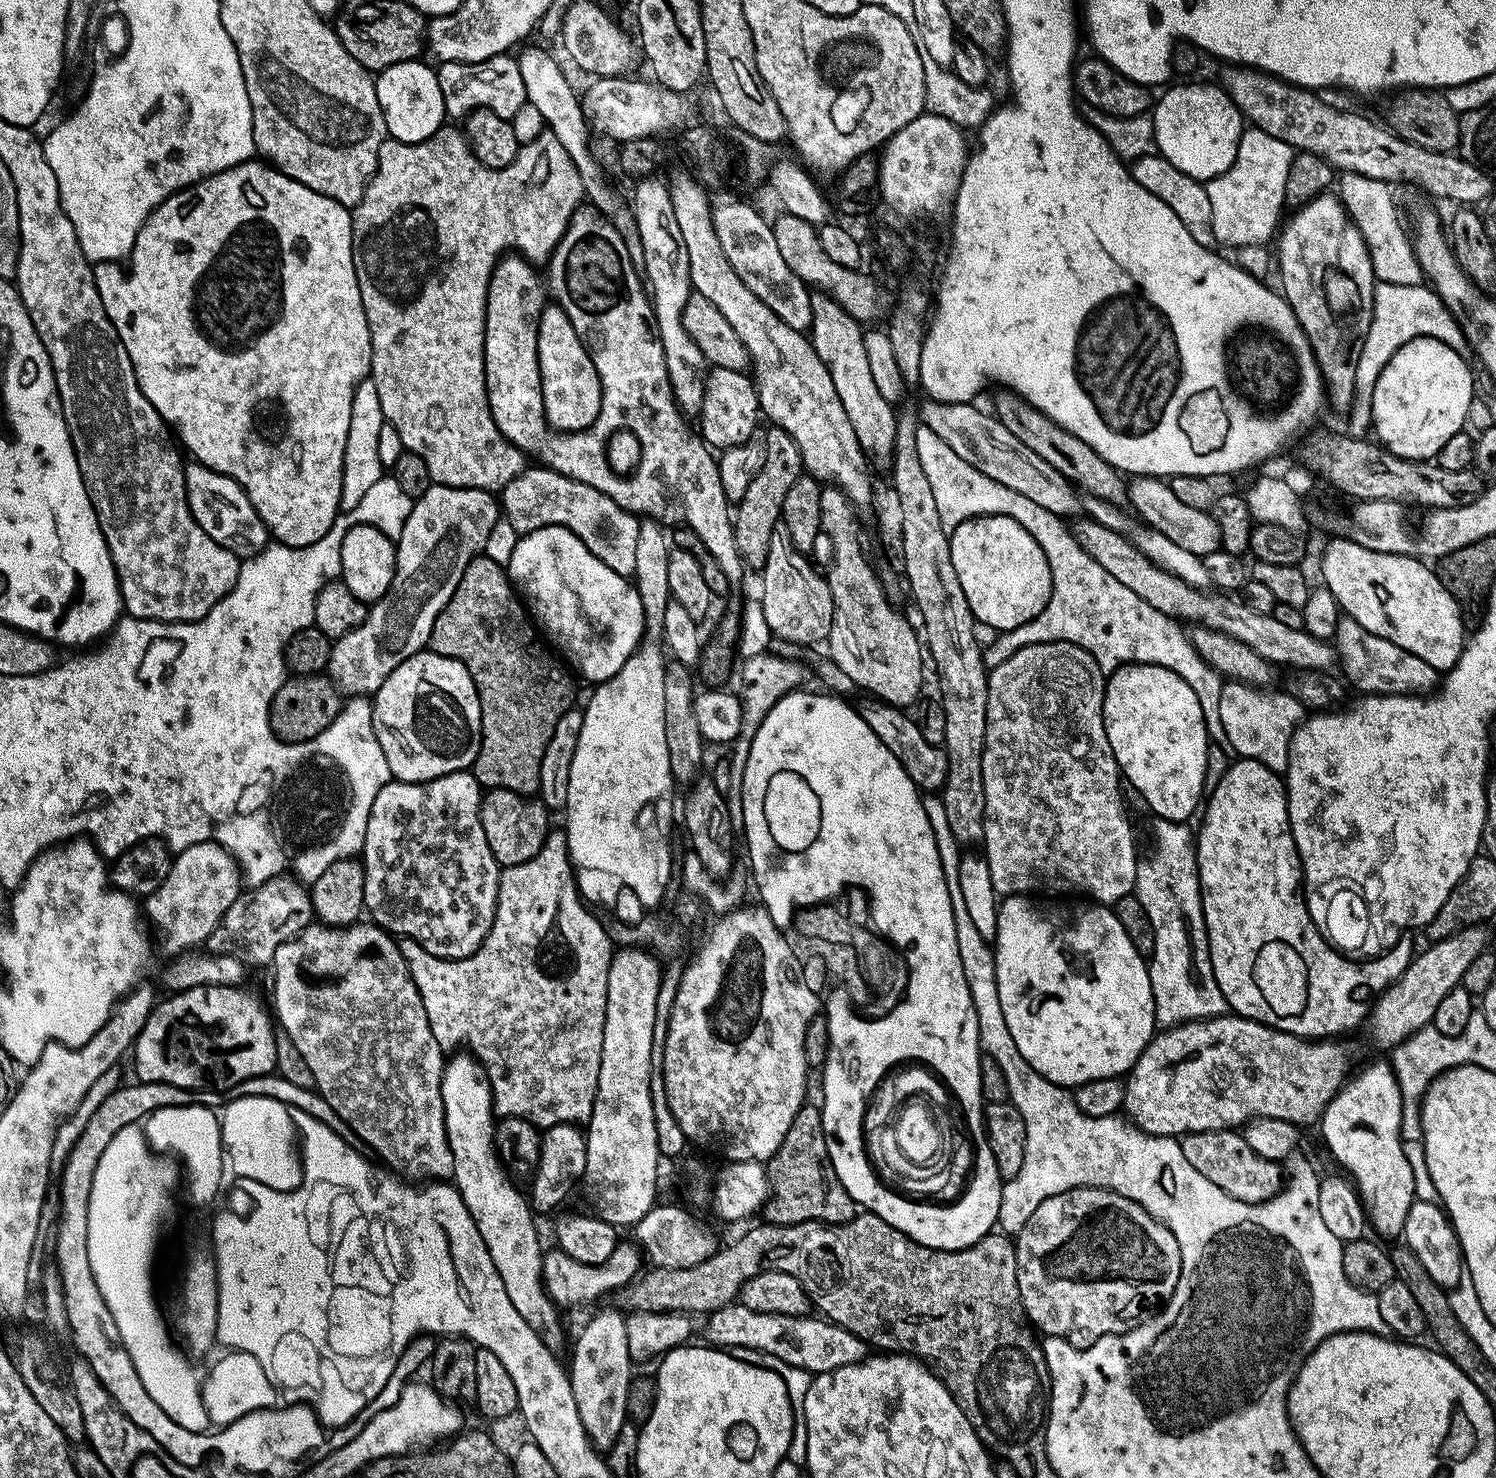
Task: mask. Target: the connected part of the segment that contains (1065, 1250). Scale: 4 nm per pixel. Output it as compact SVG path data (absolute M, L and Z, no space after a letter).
M1071 1188L1046 1198L1023 1220L1020 1233L1014 1236L1018 1290L1025 1317L1045 1337L1057 1336L1076 1348L1088 1348L1103 1336L1130 1331L1141 1317L1163 1305L1178 1286L1182 1270L1178 1238L1138 1202L1122 1194L1105 1188Z

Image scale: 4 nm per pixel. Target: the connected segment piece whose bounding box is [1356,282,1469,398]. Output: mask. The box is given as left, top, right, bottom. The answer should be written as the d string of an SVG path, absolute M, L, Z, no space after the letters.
M1377 283L1372 299L1370 330L1362 342L1362 354L1358 354L1356 396L1372 397L1374 386L1378 382L1378 374L1386 370L1386 362L1390 362L1390 358L1394 358L1396 351L1406 346L1406 342L1419 336L1434 338L1458 353L1463 353L1469 347L1459 322L1452 316L1442 297L1431 287L1423 283L1414 286Z

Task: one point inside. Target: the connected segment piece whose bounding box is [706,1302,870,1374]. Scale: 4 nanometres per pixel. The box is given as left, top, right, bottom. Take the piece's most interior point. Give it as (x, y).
(814, 1345)

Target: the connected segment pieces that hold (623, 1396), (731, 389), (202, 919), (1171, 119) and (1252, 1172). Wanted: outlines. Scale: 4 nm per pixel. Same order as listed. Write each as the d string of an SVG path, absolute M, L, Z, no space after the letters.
M609 1306L605 1312L592 1316L584 1324L576 1345L572 1348L572 1364L568 1368L570 1386L574 1394L574 1403L578 1406L578 1418L582 1418L582 1426L590 1438L592 1447L597 1450L607 1450L614 1446L614 1438L618 1438L618 1430L629 1423L628 1391L632 1388L632 1368L634 1361L630 1358L630 1350L626 1346L625 1313Z
M712 368L704 377L704 397L698 417L699 435L716 450L746 444L753 437L756 419L761 419L760 399L753 377L747 371Z
M203 840L201 844L183 848L181 852L175 853L166 880L158 886L155 893L143 901L142 912L150 921L154 932L156 927L161 946L166 951L172 952L171 954L184 954L203 945L210 938L211 932L219 927L223 922L223 916L242 893L240 884L242 885L242 873L236 857L231 856L221 844L215 844L212 840Z
M1176 83L1180 84L1173 88L1165 87L1161 96L1159 93L1150 112L1154 122L1156 152L1165 156L1170 166L1178 166L1182 174L1190 174L1190 178L1201 182L1213 180L1230 170L1238 154L1238 142L1246 127L1244 115L1219 83Z
M1223 1128L1222 1130L1189 1132L1180 1140L1180 1145L1182 1154L1186 1154L1186 1162L1190 1162L1190 1166L1194 1166L1194 1170L1198 1170L1198 1174L1210 1178L1210 1182L1214 1182L1214 1186L1226 1190L1226 1194L1230 1194L1230 1198L1238 1198L1238 1202L1257 1204L1276 1195L1282 1187L1281 1165L1277 1161L1267 1160L1254 1154L1254 1150L1250 1150L1250 1146L1244 1141L1244 1137L1239 1131Z

